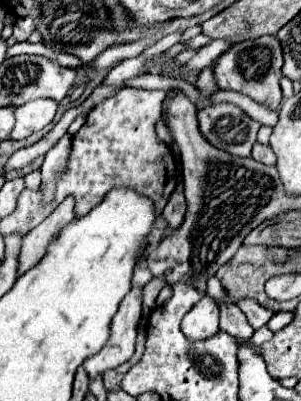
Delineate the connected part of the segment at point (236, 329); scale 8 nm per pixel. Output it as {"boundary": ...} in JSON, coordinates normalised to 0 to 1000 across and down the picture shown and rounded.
{"boundary":[[[734,761],[734,825],[801,845],[834,845],[841,835],[841,815],[787,761]]]}

